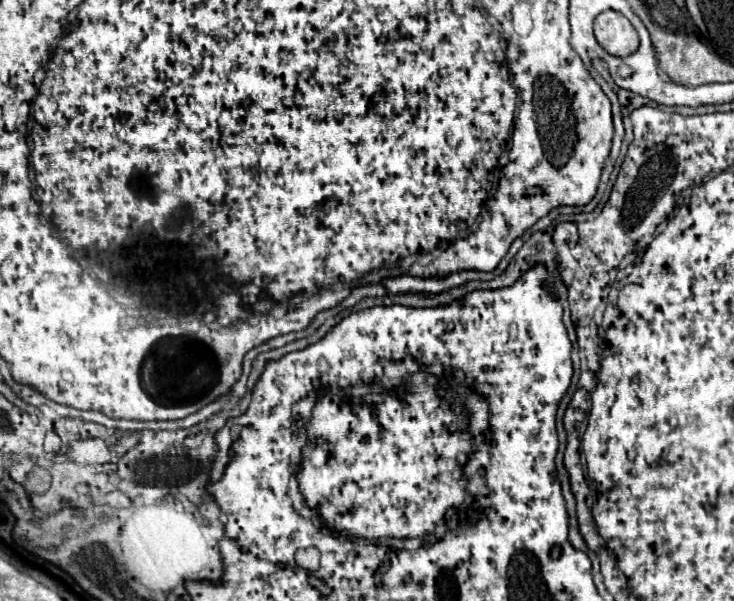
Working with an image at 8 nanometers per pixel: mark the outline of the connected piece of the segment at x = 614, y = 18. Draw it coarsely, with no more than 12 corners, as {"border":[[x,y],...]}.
{"border":[[618,11],[594,19],[598,43],[616,57],[638,49],[632,23]]}

